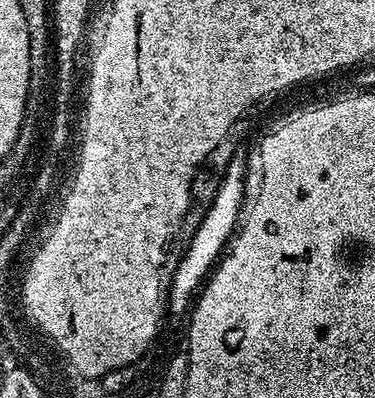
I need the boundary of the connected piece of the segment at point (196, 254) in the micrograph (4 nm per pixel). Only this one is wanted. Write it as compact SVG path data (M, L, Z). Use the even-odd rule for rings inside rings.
M239 146L231 162L228 163L224 178L221 180L220 188L216 192L203 222L194 227L194 232L181 260L178 259L171 274L167 288L167 310L175 315L181 315L188 311L193 300L193 295L198 291L218 258L222 255L226 244L232 239L238 227L241 214L241 204L245 192L245 166L247 164L247 152L245 147ZM205 276L205 278L204 278Z

